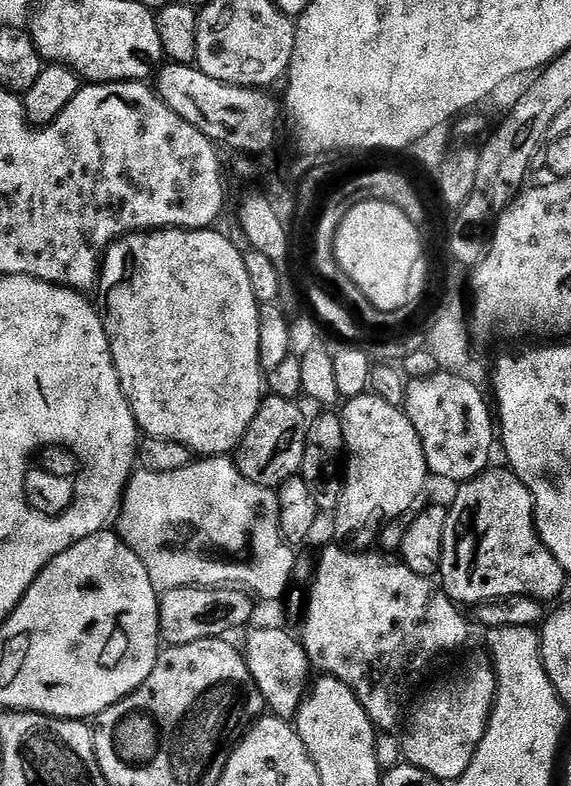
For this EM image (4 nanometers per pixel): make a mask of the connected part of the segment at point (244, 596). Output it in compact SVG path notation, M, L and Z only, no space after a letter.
M217 586L215 588L175 588L160 596L160 639L165 645L189 644L199 640L215 640L227 637L227 632L240 628L252 620L253 597L247 591L235 586Z

